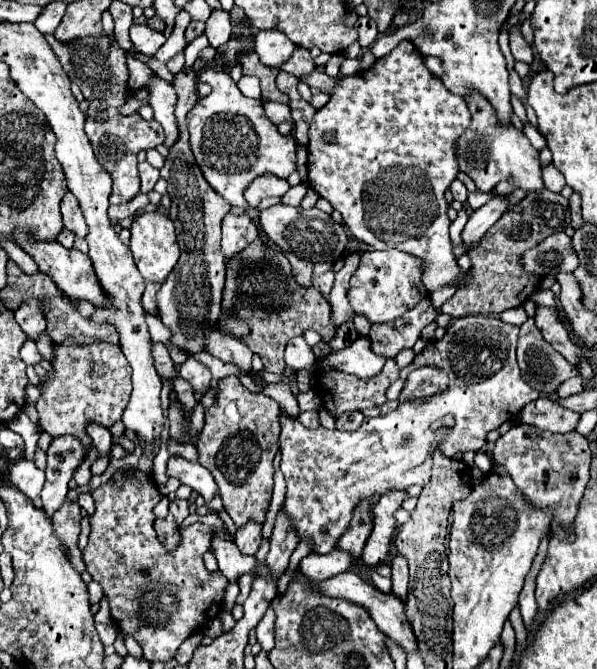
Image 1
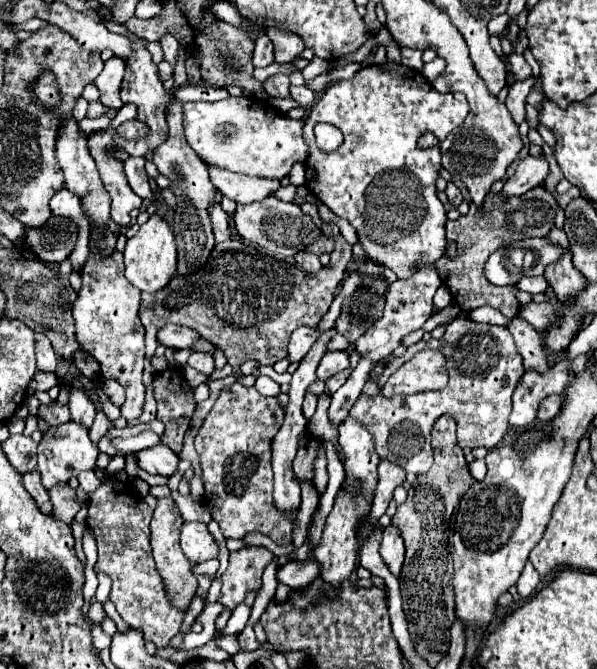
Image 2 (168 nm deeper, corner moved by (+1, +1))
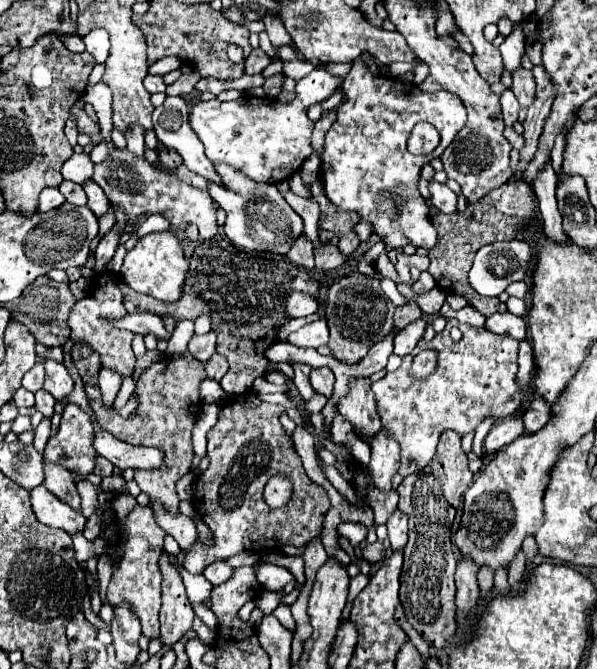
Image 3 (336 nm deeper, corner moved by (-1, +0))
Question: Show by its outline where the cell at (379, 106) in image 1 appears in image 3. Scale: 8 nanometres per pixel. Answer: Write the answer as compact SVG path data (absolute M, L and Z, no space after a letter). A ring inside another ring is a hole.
M362 58L354 60L340 90L346 102L336 108L336 120L326 132L320 152L320 180L326 198L338 210L356 212L360 220L370 222L378 240L386 244L386 252L402 250L406 244L432 250L438 244L438 232L430 218L430 206L418 192L420 170L438 158L464 128L466 106L456 94L424 92L416 84L400 86L396 78L372 74L364 70ZM418 122L430 122L440 132L440 144L432 154L414 156L406 150L406 140Z

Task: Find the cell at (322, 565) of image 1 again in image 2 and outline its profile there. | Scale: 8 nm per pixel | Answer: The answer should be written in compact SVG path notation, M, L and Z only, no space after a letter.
M314 559L308 561L290 561L276 571L276 579L292 589L310 585L320 575L320 565Z

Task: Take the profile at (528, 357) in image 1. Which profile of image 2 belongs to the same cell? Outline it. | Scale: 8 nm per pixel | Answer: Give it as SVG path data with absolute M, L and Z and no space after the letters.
M522 317L510 319L506 327L510 329L514 343L524 359L524 367L546 373L548 371L548 361L546 361L548 353L542 343L542 335L538 331L534 331L534 327L530 327L530 323L524 321Z

